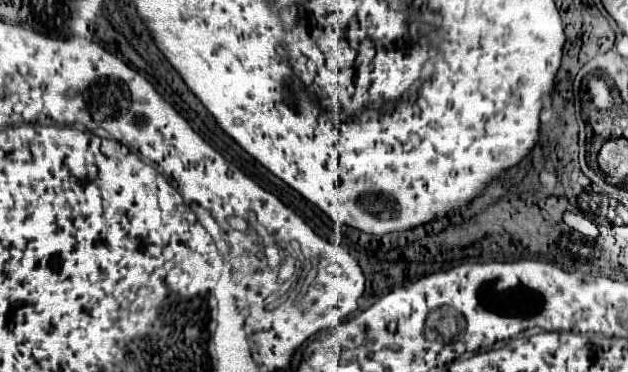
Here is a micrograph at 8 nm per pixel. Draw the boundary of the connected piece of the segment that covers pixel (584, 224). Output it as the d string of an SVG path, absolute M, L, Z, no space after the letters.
M565 212L563 218L565 218L565 224L571 226L573 230L577 230L577 232L589 236L589 238L597 238L597 236L599 236L597 226L595 226L589 218L585 218L585 216L581 216L581 214L571 214L571 212Z

